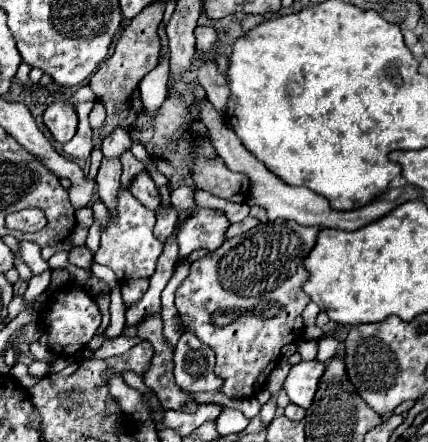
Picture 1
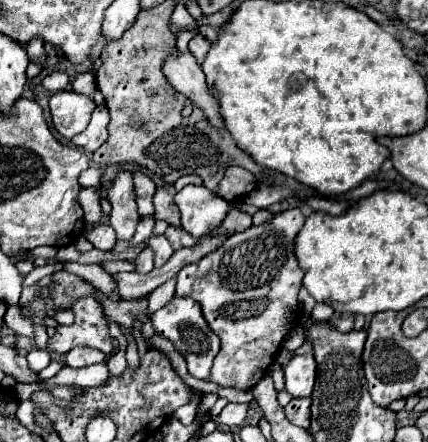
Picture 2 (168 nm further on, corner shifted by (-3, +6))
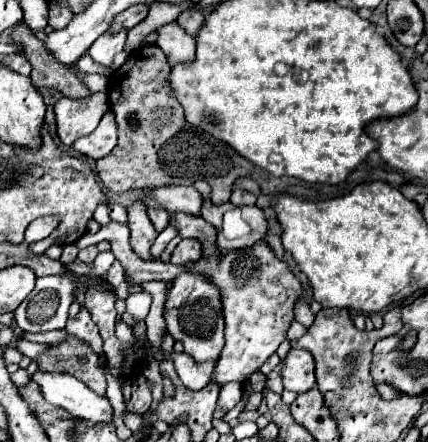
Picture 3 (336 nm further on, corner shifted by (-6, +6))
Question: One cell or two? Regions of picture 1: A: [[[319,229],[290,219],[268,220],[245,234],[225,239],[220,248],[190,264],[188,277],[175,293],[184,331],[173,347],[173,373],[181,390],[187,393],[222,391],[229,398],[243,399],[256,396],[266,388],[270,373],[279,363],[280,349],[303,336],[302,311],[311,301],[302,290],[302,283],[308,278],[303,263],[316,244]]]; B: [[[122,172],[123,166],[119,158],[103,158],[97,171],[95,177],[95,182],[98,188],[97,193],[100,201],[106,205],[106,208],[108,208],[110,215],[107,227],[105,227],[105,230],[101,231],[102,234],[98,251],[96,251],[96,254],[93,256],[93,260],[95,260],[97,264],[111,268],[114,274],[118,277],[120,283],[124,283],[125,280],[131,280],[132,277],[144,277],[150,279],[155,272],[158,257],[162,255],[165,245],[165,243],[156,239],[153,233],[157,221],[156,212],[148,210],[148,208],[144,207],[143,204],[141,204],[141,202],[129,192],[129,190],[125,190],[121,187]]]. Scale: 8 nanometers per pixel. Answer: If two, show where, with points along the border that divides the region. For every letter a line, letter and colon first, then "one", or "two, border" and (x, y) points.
A: two, border (184, 330), (191, 330), (214, 353), (214, 372), (222, 381), (220, 385), (221, 390)
B: two, border (121, 187), (116, 197), (116, 215), (110, 215)

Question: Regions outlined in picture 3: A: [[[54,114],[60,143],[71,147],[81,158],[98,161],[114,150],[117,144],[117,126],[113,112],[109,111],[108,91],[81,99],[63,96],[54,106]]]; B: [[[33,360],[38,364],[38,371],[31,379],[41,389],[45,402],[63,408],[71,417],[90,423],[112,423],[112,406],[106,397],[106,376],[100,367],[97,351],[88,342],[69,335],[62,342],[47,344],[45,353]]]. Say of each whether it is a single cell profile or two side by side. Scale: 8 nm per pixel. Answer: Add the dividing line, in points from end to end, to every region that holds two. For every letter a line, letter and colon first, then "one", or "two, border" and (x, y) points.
A: two, border (108, 110), (101, 117), (97, 126), (89, 133), (80, 137), (71, 147)
B: two, border (38, 371), (69, 373), (77, 377), (89, 389), (105, 397)

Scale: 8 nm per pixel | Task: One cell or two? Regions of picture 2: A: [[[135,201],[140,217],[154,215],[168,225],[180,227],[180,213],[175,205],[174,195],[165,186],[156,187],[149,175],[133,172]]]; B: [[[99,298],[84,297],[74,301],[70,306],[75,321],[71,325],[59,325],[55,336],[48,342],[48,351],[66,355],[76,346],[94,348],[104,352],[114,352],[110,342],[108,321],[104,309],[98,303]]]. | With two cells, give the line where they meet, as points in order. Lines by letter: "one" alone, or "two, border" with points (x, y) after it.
A: two, border (155, 186), (151, 196), (154, 214)
B: one

